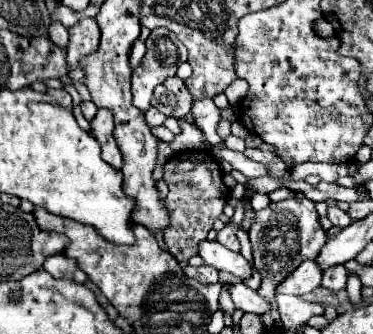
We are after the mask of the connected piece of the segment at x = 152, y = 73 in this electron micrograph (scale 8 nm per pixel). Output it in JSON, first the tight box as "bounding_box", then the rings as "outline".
{"bounding_box":[131,28,187,112],"outline":[[[167,28],[153,30],[145,46],[147,52],[131,76],[133,106],[143,112],[147,112],[151,106],[149,102],[155,86],[165,82],[169,76],[175,76],[179,62],[187,60],[187,48]]]}

